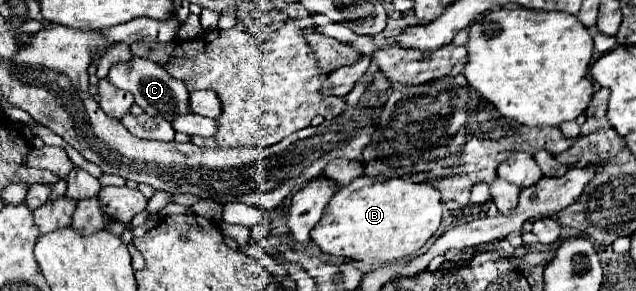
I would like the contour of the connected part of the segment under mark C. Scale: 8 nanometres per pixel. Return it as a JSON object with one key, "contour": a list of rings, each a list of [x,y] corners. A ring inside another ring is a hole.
{"contour":[[[132,56],[128,62],[114,62],[108,74],[108,80],[112,86],[130,92],[134,96],[134,102],[148,112],[150,116],[162,116],[168,122],[180,114],[188,114],[188,96],[190,92],[186,90],[184,82],[178,78],[172,78],[160,64],[152,60],[144,60],[140,56]]]}

